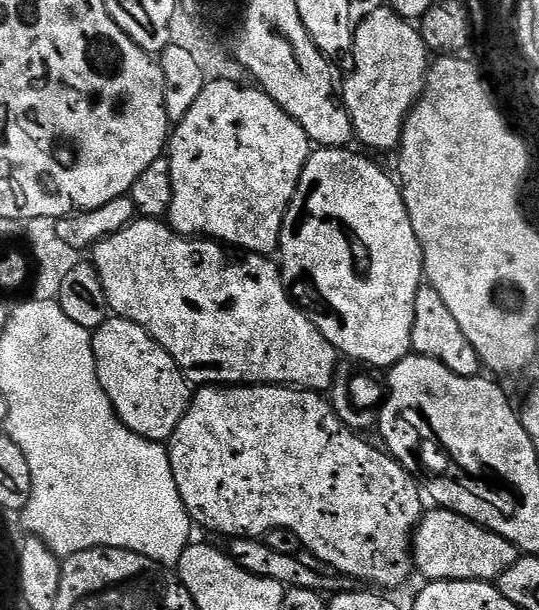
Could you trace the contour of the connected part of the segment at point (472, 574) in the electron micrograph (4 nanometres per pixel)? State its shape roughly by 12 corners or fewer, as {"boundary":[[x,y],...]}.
{"boundary":[[451,508],[416,537],[425,575],[492,579],[520,543]]}

